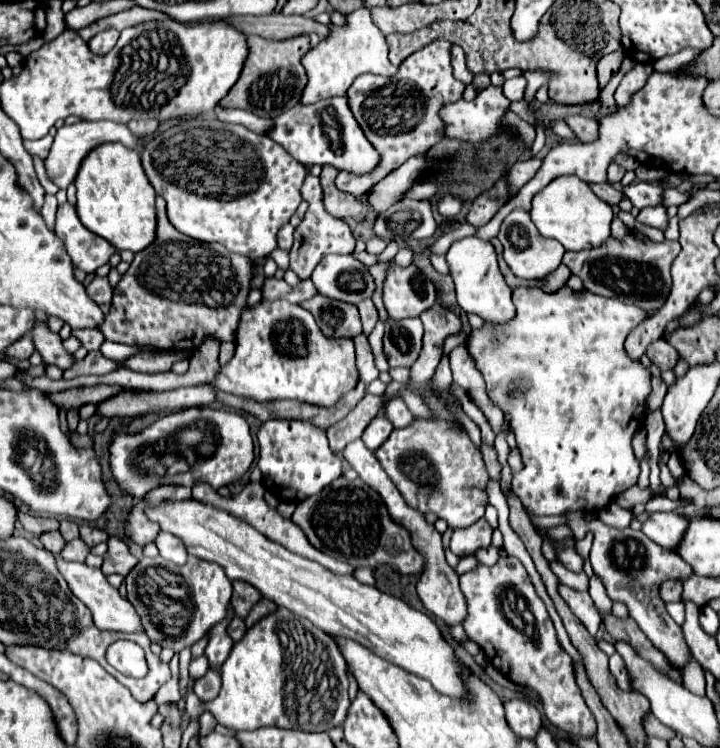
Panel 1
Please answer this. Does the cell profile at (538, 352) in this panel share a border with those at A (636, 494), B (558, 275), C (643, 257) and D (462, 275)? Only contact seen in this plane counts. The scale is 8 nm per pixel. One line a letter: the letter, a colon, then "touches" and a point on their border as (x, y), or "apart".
A: touches (623, 491)
B: touches (550, 294)
C: touches (614, 298)
D: touches (493, 325)

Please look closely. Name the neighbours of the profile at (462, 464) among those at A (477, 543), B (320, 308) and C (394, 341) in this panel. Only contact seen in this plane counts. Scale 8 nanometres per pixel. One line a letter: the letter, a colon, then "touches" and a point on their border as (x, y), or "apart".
A: touches (470, 525)
B: apart
C: touches (422, 340)

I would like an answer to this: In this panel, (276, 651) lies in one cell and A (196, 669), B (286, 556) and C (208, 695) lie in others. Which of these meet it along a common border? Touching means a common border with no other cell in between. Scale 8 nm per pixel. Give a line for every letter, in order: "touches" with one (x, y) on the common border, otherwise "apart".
A: touches (189, 666)
B: touches (315, 625)
C: touches (214, 697)

